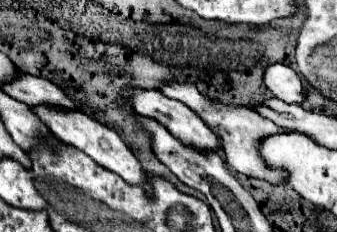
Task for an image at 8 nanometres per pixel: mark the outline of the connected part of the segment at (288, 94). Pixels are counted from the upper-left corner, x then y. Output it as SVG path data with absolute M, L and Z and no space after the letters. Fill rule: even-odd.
M274 63L264 69L264 85L274 93L274 97L286 103L302 103L304 89L298 73L288 65Z

